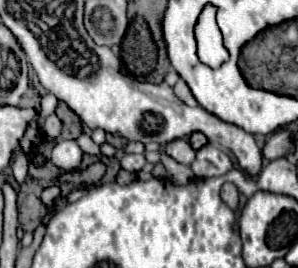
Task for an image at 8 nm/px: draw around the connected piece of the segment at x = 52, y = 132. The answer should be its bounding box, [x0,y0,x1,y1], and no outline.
[44,114,60,140]

